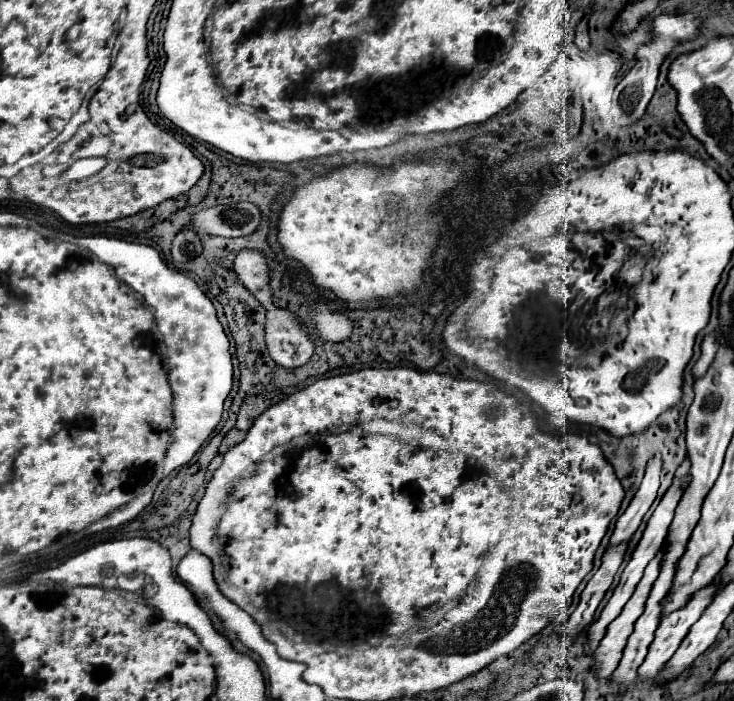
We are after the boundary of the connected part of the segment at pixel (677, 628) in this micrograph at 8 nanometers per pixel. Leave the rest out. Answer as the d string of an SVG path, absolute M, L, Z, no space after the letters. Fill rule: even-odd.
M715 580L707 588L699 590L685 608L681 608L661 620L661 624L655 632L655 640L649 646L649 654L647 654L645 662L639 666L639 674L643 674L643 678L651 678L651 674L661 672L665 662L675 654L681 640L687 636L689 628L699 620L699 616L711 602L713 588L715 588Z

